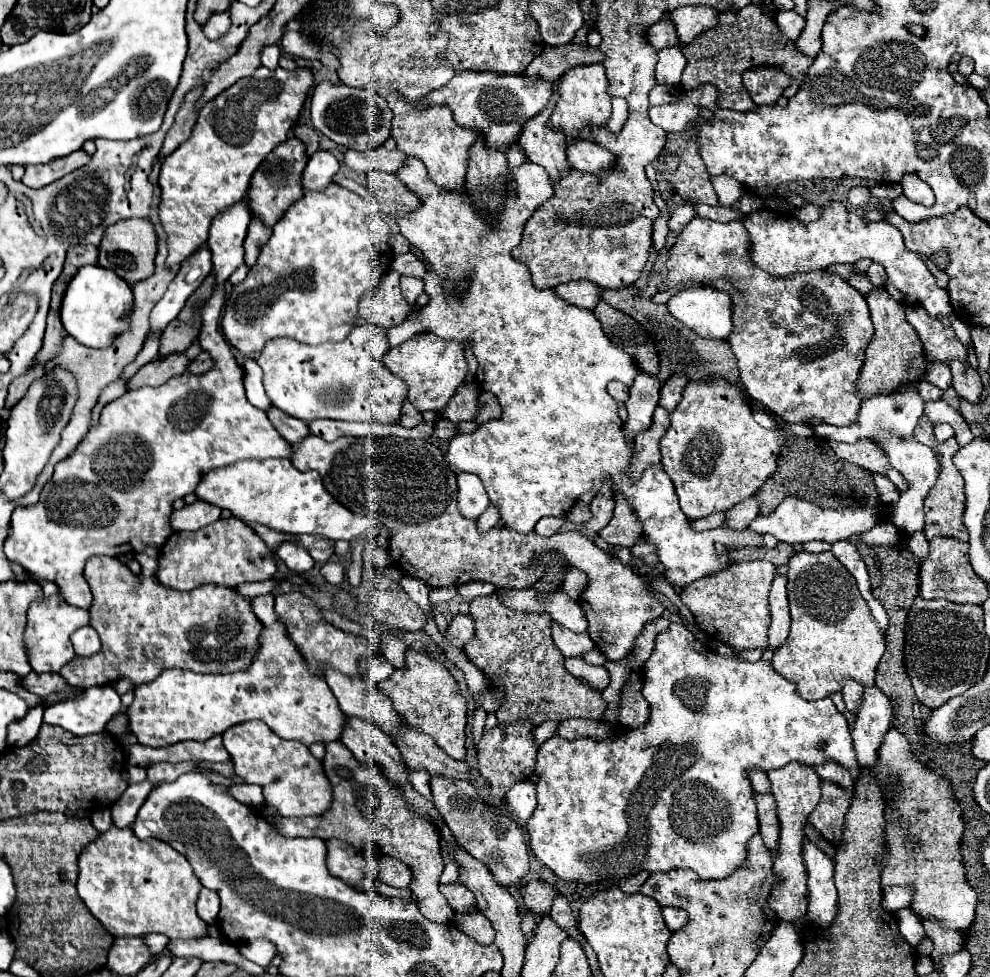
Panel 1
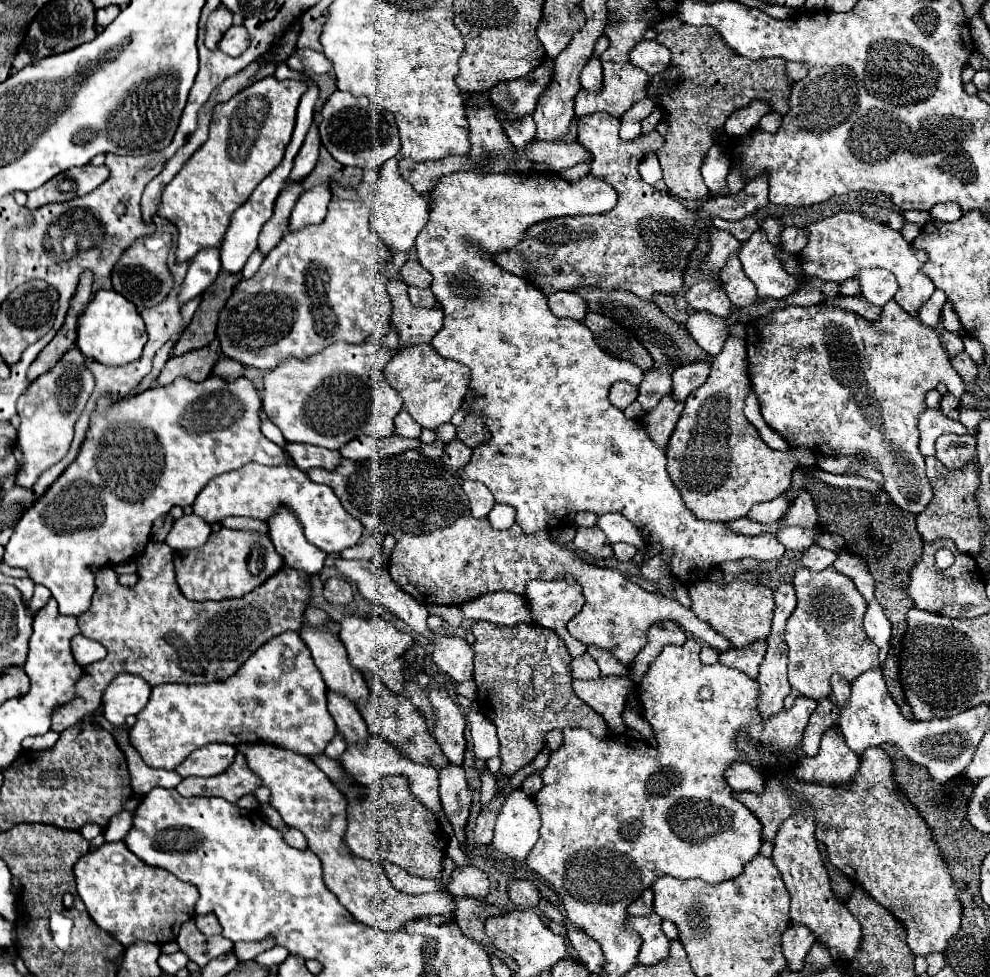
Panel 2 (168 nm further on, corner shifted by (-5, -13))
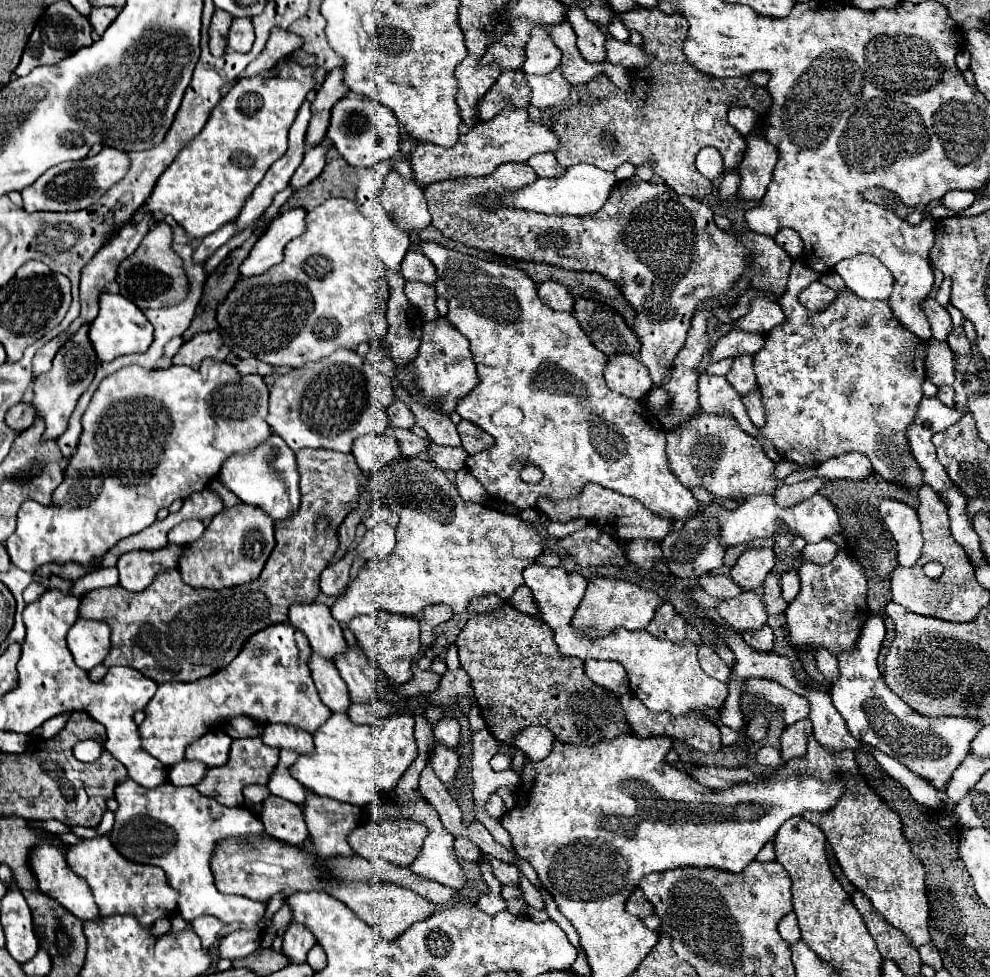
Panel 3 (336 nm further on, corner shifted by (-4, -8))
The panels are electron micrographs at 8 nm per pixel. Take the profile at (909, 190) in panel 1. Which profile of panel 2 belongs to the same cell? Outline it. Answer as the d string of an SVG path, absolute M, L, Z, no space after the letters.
M939 203L931 209L931 217L937 219L937 221L957 221L963 217L963 211L961 211L961 205L959 203Z

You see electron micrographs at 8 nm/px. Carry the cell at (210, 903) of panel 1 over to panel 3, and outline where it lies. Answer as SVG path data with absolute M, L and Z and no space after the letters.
M200 916L192 920L192 930L200 936L202 948L210 948L222 930L222 922L214 916Z

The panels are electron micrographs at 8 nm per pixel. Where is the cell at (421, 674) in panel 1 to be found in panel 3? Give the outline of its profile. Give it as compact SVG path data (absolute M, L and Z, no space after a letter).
M450 716L442 718L434 726L434 736L436 736L436 740L440 744L444 744L444 746L448 746L448 748L454 750L458 746L458 742L460 742L460 724L458 724L458 720L450 718Z

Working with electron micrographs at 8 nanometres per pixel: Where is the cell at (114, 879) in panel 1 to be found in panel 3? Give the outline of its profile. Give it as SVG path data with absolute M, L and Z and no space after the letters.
M108 836L82 840L70 846L66 854L66 862L74 874L86 880L100 916L116 916L116 914L132 914L138 918L142 928L152 928L158 918L174 918L178 914L176 900L180 892L170 886L164 870L160 866L138 864L124 858L112 844Z

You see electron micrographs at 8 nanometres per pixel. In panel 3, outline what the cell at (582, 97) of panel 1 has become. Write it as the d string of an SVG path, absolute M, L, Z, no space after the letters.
M572 4L566 10L566 18L578 36L578 50L590 64L600 64L606 58L606 34L592 24L580 4Z

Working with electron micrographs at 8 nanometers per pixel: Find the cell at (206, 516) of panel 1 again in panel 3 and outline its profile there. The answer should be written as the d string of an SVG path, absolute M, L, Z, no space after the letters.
M186 520L186 522L176 524L168 532L168 542L184 546L184 544L190 544L190 542L198 540L202 534L204 534L204 524L200 520Z

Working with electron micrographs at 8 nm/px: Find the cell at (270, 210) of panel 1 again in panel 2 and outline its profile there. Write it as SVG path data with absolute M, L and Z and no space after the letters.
M315 113L315 119L313 119L313 125L311 125L307 137L305 137L305 143L303 143L303 147L299 149L297 157L295 157L295 165L293 165L289 183L305 179L305 177L313 171L313 167L317 165L319 145L321 145L321 139L319 139L319 121L321 121L321 115Z

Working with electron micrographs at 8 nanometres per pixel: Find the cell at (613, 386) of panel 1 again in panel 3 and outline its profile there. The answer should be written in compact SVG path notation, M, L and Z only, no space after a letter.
M612 356L604 372L606 384L612 392L626 398L642 398L652 388L648 368L636 356Z

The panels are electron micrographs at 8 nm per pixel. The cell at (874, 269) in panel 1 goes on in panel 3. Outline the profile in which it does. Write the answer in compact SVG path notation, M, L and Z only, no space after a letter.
M854 256L836 264L846 286L864 300L888 300L894 286L892 272L876 256Z

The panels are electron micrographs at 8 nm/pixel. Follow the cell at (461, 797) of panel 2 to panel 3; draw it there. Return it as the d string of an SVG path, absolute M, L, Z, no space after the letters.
M438 746L430 758L432 762L432 768L436 772L436 776L444 782L444 784L452 784L452 780L456 778L458 774L458 766L460 766L460 760L458 760L458 754L454 750L448 750L446 746Z

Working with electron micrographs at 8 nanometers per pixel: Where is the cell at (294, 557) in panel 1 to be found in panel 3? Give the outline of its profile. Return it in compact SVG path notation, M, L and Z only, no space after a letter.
M272 434L264 446L258 446L250 456L232 456L218 474L244 504L252 504L262 508L274 522L292 518L300 508L300 488L298 488L298 470L294 452L288 444L278 436Z

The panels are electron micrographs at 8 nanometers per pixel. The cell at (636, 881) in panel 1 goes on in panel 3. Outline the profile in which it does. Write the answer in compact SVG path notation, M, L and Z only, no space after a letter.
M636 888L636 890L630 894L630 898L628 898L628 902L626 902L626 910L628 910L630 914L634 914L634 916L640 916L640 918L646 918L646 916L654 914L654 906L648 902L648 898L644 896L644 892L642 892L640 888Z

